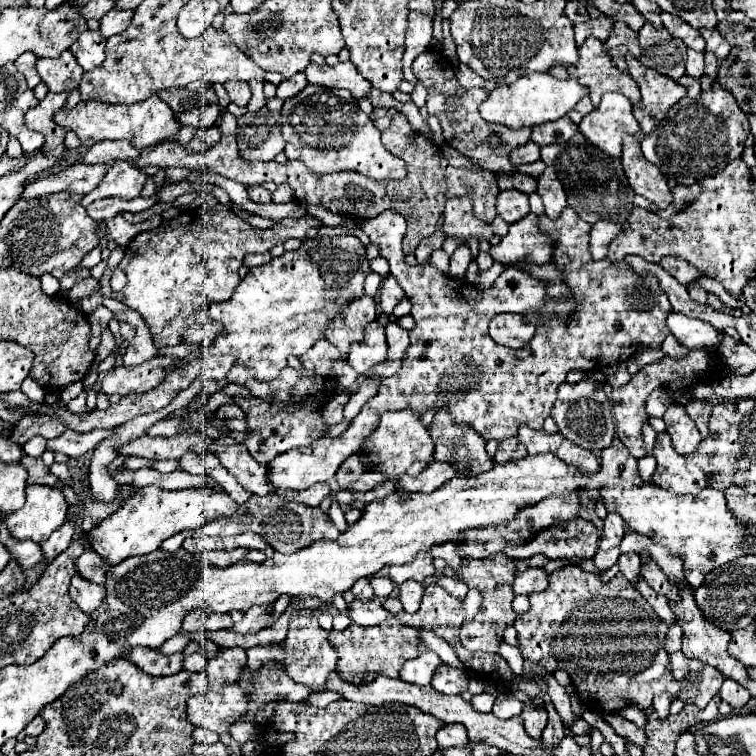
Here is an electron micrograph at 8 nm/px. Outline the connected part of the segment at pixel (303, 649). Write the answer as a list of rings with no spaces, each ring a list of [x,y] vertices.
[[[299,615],[289,623],[289,633],[287,633],[287,637],[281,645],[247,649],[247,665],[253,671],[257,671],[263,663],[269,663],[269,661],[277,661],[277,663],[287,665],[287,673],[289,673],[291,679],[295,679],[295,681],[299,681],[299,683],[318,692],[321,691],[325,681],[328,680],[329,673],[335,669],[337,649],[333,649],[333,645],[329,645],[327,631],[317,623],[315,617]]]

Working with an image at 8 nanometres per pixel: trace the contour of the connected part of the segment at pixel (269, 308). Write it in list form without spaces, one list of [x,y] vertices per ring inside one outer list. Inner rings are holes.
[[[335,235],[335,237],[315,237],[305,239],[299,249],[287,251],[281,257],[273,257],[267,265],[253,267],[245,275],[245,279],[237,285],[233,297],[225,303],[213,303],[209,305],[211,319],[219,321],[223,325],[223,331],[217,335],[215,345],[211,347],[199,347],[185,359],[179,359],[173,367],[189,365],[189,361],[205,355],[235,355],[235,365],[245,365],[253,377],[259,381],[269,381],[279,375],[281,369],[287,367],[287,357],[305,355],[317,339],[325,337],[327,327],[335,319],[337,313],[349,301],[355,301],[363,295],[363,281],[369,271],[369,261],[365,259],[365,249],[361,241],[355,235]]]

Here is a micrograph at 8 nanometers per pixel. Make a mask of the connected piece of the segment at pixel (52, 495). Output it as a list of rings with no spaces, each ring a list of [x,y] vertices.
[[[29,485],[25,505],[3,517],[11,537],[23,541],[31,539],[41,543],[63,525],[69,513],[69,505],[63,499],[59,487],[41,487]]]

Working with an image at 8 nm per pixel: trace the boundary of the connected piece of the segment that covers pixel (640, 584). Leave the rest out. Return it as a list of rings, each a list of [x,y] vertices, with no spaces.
[[[639,575],[639,581],[637,581],[637,589],[641,591],[641,595],[649,601],[649,605],[657,611],[657,615],[667,623],[667,625],[671,625],[671,623],[675,623],[675,615],[671,613],[671,607],[669,607],[669,599],[667,597],[661,597],[659,593],[655,593],[643,579],[641,579],[641,575]]]

